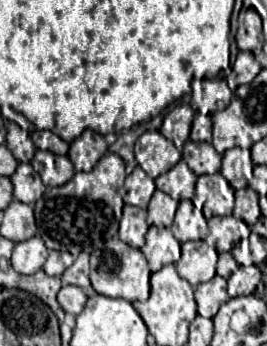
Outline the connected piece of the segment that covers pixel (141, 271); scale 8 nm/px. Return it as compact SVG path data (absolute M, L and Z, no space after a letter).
M112 238L104 244L104 248L94 250L90 256L90 282L94 290L102 296L124 298L128 302L144 302L150 294L150 268L144 254L118 238Z

